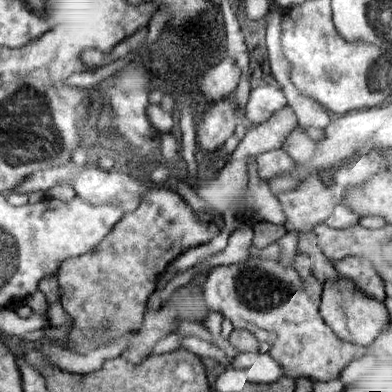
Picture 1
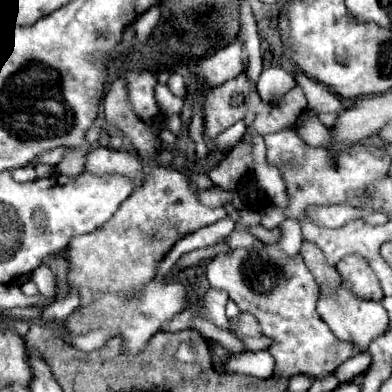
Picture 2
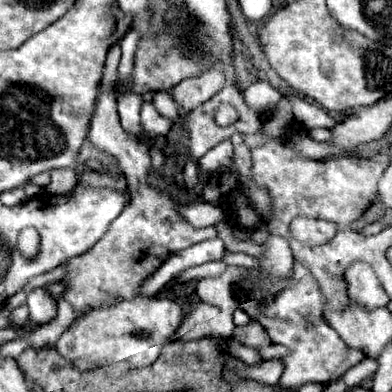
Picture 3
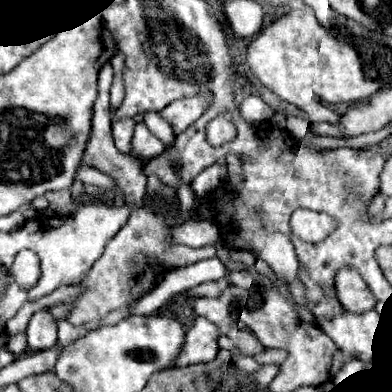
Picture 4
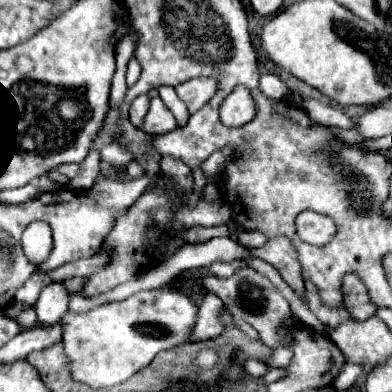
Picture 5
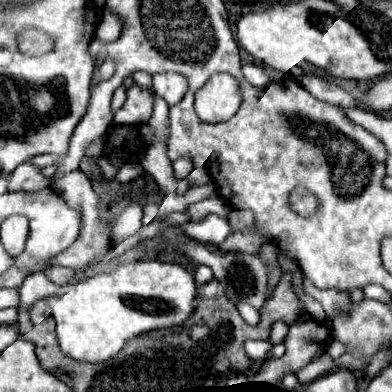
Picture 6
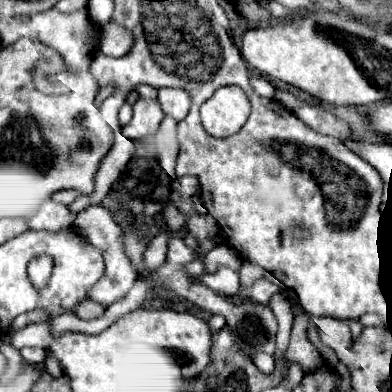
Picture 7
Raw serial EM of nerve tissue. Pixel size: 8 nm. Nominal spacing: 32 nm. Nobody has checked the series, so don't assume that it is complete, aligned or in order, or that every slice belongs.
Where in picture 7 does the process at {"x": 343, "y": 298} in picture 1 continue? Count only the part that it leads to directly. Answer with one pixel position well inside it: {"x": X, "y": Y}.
{"x": 372, "y": 360}

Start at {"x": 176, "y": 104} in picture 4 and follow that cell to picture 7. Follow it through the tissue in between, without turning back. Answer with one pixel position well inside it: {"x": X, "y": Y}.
{"x": 176, "y": 102}

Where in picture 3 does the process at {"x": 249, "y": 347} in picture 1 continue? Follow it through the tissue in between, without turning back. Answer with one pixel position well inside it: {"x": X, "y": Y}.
{"x": 254, "y": 335}

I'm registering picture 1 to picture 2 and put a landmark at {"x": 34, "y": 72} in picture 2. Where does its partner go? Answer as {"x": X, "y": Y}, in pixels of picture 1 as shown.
{"x": 24, "y": 97}

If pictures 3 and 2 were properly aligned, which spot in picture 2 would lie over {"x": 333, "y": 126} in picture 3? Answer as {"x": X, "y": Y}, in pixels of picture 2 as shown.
{"x": 347, "y": 113}

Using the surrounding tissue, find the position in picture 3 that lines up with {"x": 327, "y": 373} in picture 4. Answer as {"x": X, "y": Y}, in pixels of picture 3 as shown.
{"x": 336, "y": 372}

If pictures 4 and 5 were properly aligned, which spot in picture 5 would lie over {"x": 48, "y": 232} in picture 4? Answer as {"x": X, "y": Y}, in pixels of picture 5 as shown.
{"x": 60, "y": 205}

